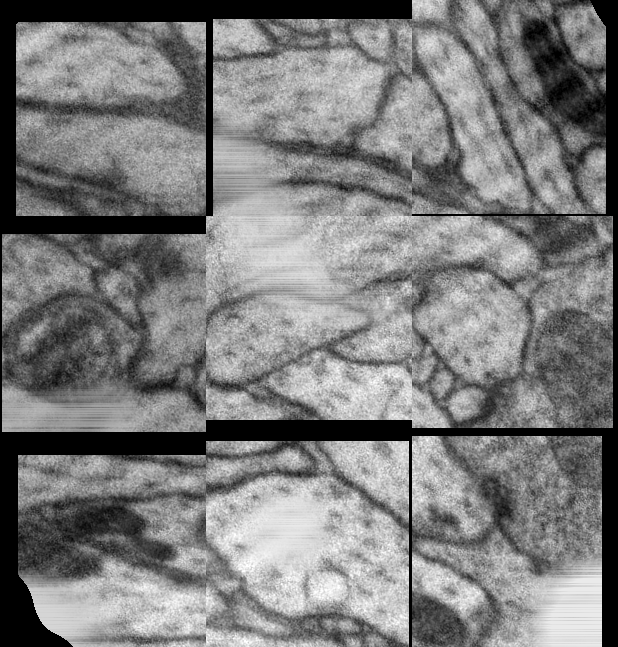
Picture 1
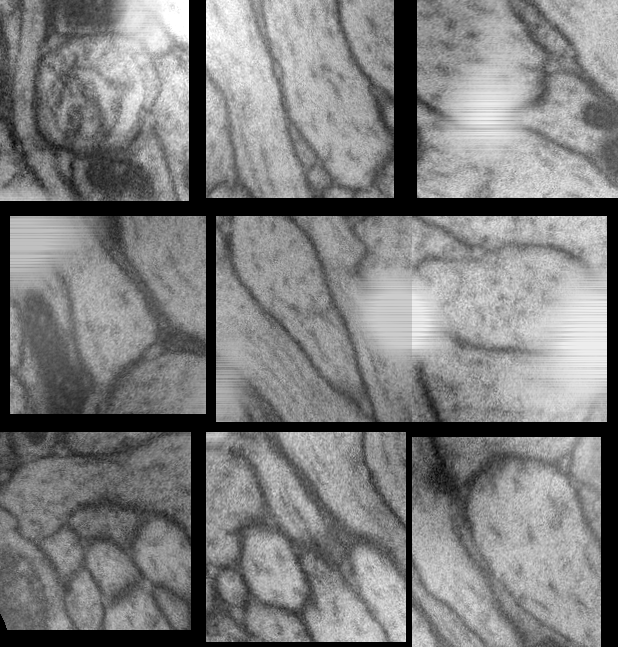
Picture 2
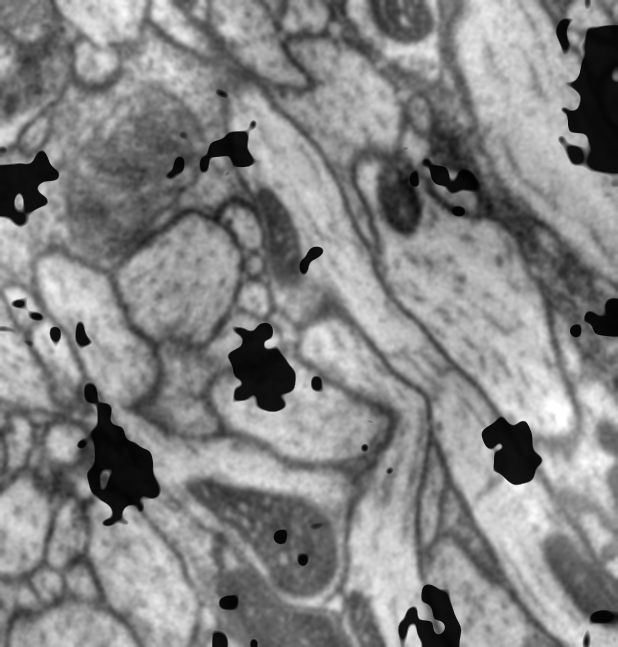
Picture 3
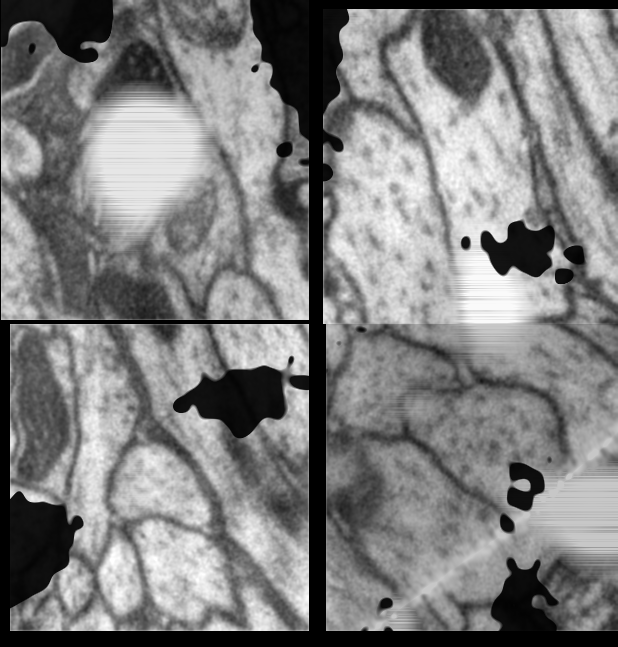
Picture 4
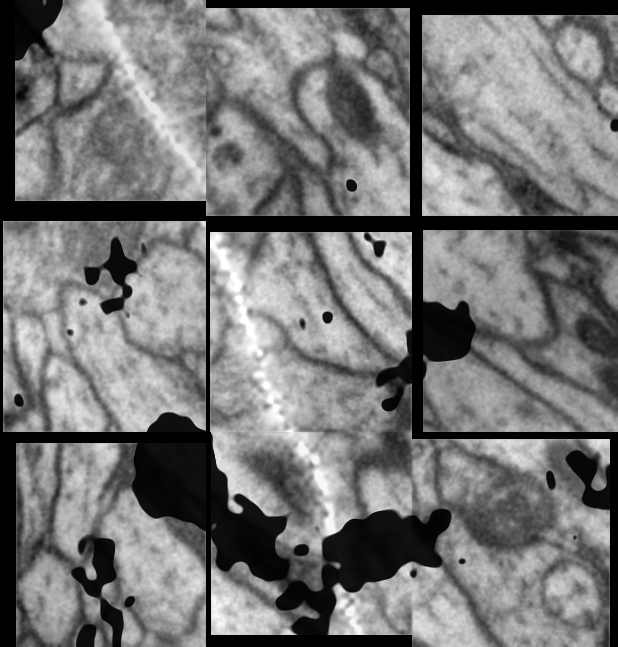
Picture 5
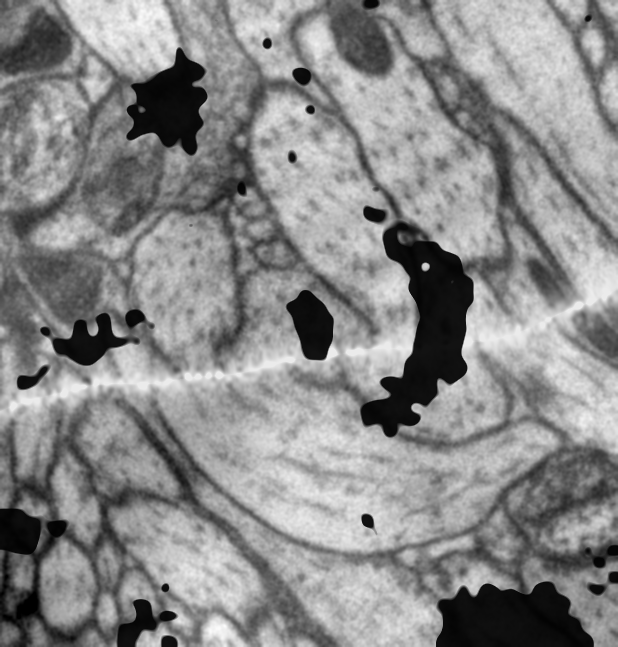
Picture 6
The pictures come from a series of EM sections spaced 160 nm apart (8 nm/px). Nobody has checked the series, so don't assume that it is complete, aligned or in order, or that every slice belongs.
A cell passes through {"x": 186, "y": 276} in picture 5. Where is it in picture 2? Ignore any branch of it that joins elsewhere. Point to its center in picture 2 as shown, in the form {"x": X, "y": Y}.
{"x": 279, "y": 262}

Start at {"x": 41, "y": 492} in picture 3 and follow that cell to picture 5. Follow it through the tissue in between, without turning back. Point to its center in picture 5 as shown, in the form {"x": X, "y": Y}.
{"x": 49, "y": 588}

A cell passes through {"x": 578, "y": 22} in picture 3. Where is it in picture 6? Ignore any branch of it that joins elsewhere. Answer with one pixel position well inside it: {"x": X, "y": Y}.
{"x": 570, "y": 0}

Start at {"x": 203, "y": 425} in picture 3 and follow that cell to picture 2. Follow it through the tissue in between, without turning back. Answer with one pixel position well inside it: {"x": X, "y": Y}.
{"x": 403, "y": 247}

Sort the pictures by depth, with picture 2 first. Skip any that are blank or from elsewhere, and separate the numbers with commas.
2, 4, 6, 1, 5, 3

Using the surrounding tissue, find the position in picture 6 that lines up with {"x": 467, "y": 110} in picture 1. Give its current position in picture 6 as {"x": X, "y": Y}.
{"x": 71, "y": 428}

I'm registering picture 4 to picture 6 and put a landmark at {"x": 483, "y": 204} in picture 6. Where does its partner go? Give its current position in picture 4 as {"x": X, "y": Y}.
{"x": 564, "y": 298}

